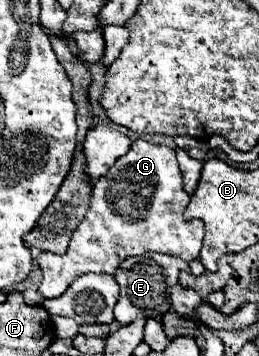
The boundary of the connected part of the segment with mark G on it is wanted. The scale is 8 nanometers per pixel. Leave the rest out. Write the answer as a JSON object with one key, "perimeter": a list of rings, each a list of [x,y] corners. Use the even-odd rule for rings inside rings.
{"perimeter":[[[136,139],[132,149],[94,183],[90,209],[74,231],[68,251],[64,255],[42,253],[38,257],[44,273],[38,291],[44,299],[54,299],[80,275],[90,271],[114,275],[126,257],[138,257],[148,251],[166,253],[190,263],[200,253],[204,225],[198,219],[184,219],[188,201],[190,195],[182,189],[182,173],[174,149]]]}

